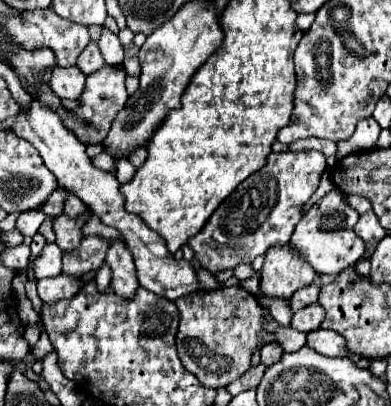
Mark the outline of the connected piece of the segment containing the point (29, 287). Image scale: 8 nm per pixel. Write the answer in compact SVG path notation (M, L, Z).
M37 280L28 281L25 283L25 289L27 293L27 297L32 302L34 310L39 314L41 312L41 307L43 302L37 295Z

